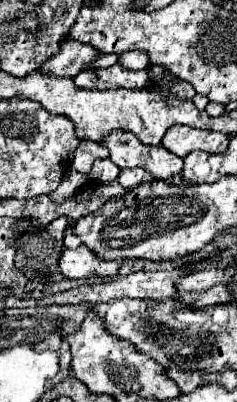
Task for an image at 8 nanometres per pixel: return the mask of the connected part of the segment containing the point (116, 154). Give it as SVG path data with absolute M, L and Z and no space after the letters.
M112 131L106 139L106 149L110 151L110 159L120 167L144 167L154 179L170 179L174 175L182 173L182 159L170 151L166 151L162 145L150 147L140 143L140 139L134 133L124 131Z

